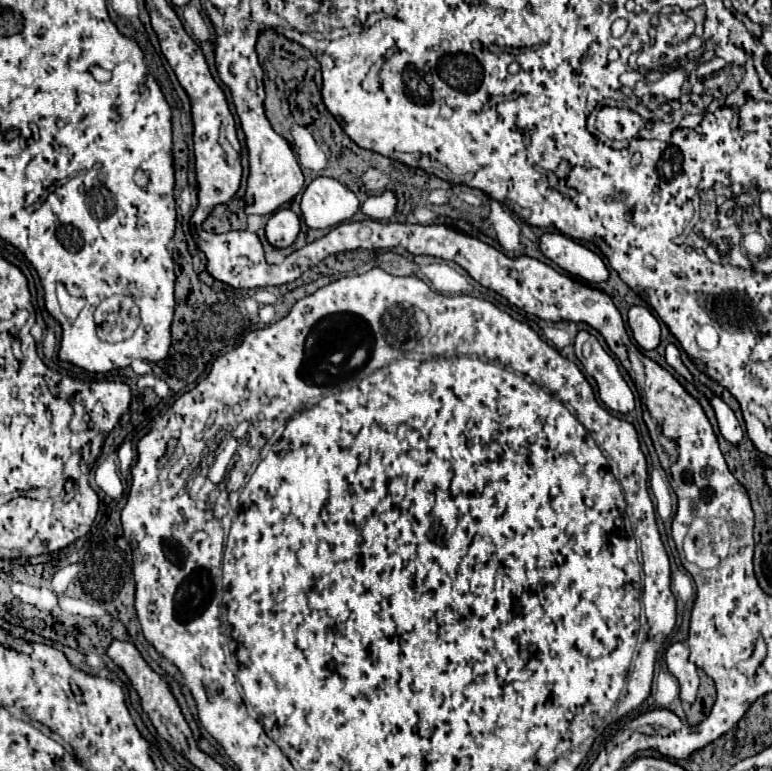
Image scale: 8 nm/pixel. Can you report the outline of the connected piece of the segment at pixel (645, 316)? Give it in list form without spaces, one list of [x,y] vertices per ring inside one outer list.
[[[637,307],[637,343],[643,349],[657,349],[661,343],[661,327],[647,307]]]

